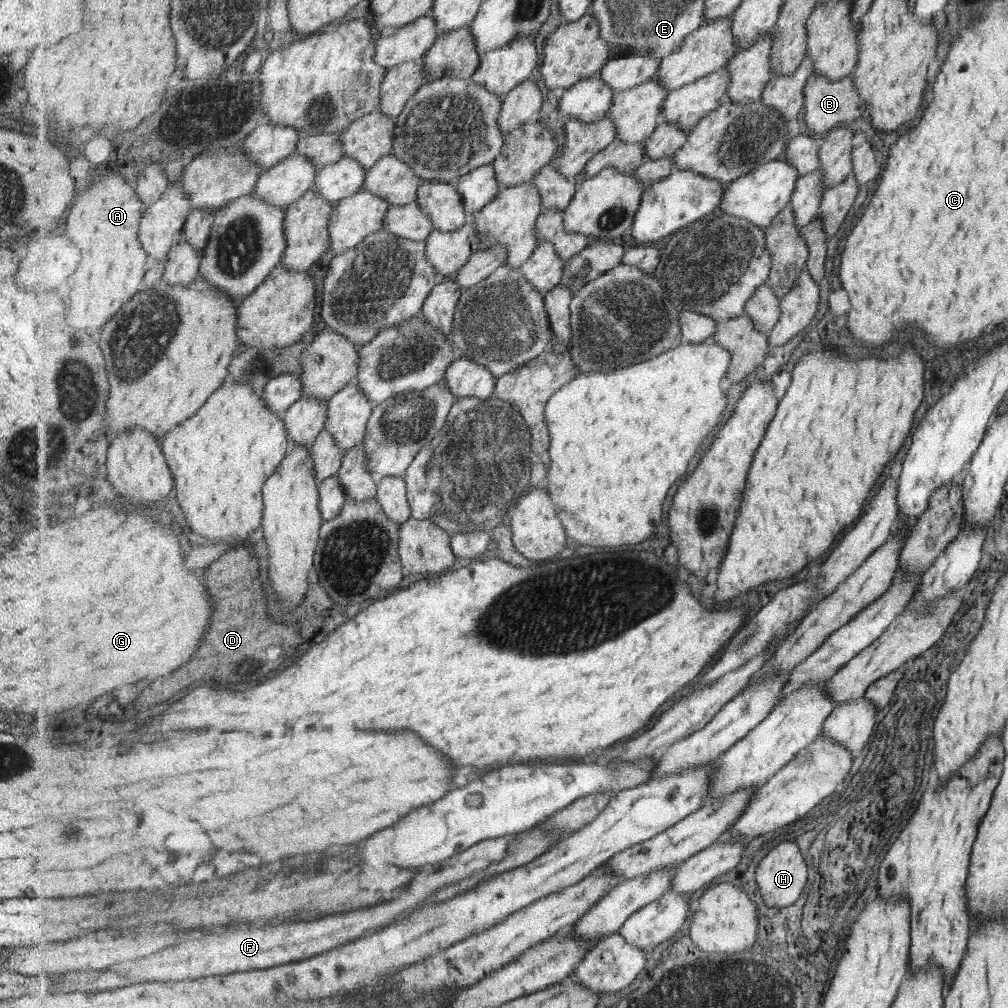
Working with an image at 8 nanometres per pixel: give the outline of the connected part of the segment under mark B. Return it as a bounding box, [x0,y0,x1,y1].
[803,74,869,136]

